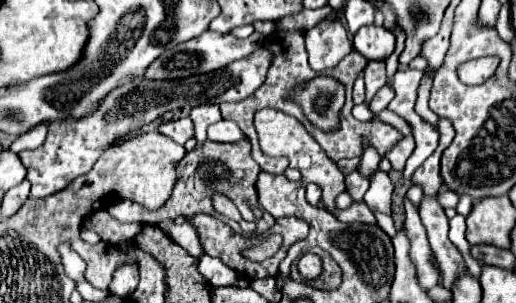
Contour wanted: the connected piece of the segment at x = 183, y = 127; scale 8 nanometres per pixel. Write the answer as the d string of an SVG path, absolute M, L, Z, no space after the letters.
M189 117L177 121L163 121L161 127L157 127L157 131L171 137L179 145L185 145L185 141L193 135L193 123Z

